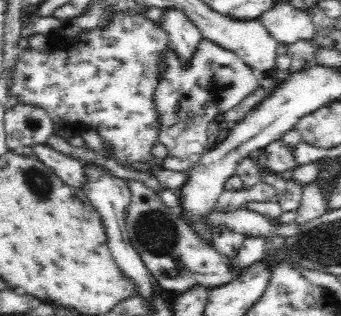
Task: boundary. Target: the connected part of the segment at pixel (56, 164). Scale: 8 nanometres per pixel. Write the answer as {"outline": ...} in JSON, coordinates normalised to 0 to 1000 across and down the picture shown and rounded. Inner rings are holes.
{"outline":[[[141,456],[94,462],[100,494],[138,525],[176,570],[217,595],[243,598],[255,579],[243,513],[158,475]]]}

